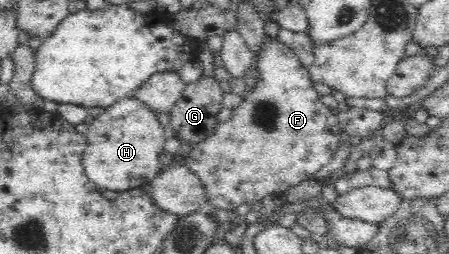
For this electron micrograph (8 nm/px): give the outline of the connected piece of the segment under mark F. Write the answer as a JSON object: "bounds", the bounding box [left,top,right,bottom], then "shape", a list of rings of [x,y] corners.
{"bounds":[182,36,342,211],"shape":[[[266,36],[252,67],[259,74],[255,85],[240,96],[241,103],[232,109],[230,118],[219,122],[210,136],[196,143],[182,162],[198,175],[206,189],[207,206],[211,208],[235,211],[242,204],[250,205],[266,196],[280,195],[306,180],[315,179],[314,174],[332,160],[342,140],[337,113],[320,101],[321,97],[312,87],[310,73],[290,47],[275,37]]]}

